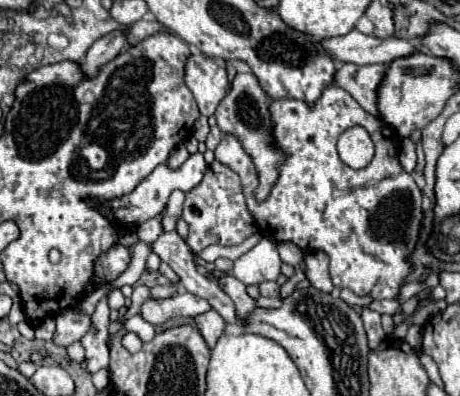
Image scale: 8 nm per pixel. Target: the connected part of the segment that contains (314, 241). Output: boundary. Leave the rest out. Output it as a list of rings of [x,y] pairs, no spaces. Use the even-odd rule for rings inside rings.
[[[334,84],[326,86],[324,94],[312,106],[296,98],[274,100],[270,104],[270,114],[274,120],[276,146],[286,150],[288,158],[280,166],[280,178],[264,202],[258,202],[254,196],[254,190],[258,188],[258,174],[254,170],[250,156],[240,146],[240,142],[234,136],[224,134],[222,142],[214,150],[216,160],[230,166],[240,176],[248,210],[254,214],[260,226],[260,234],[276,242],[294,242],[298,248],[302,248],[302,234],[306,234],[308,248],[324,250],[328,254],[330,276],[336,288],[348,288],[358,296],[372,296],[374,300],[384,300],[384,298],[396,300],[400,294],[402,280],[414,270],[410,258],[418,242],[420,226],[424,220],[422,190],[416,186],[414,178],[400,166],[398,146],[392,142],[398,140],[396,134],[380,118],[368,114],[346,90]],[[352,126],[364,126],[370,132],[372,142],[376,146],[372,164],[368,164],[362,170],[354,170],[342,164],[336,152],[338,136]]]

